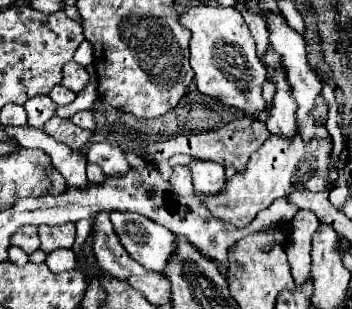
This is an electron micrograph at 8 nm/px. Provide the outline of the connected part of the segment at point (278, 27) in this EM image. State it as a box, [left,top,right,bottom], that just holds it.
[269,21,329,141]

